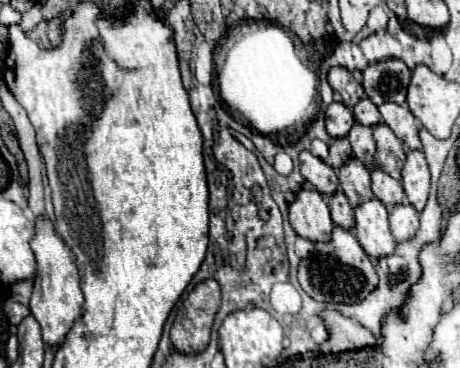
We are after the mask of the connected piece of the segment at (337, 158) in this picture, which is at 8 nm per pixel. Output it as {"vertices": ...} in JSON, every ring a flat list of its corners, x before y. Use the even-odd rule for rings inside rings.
{"vertices":[[334,138,328,146,330,154,326,158,326,162,332,166,332,168,340,168,350,156,352,156,352,148,350,148,350,142,346,138]]}

